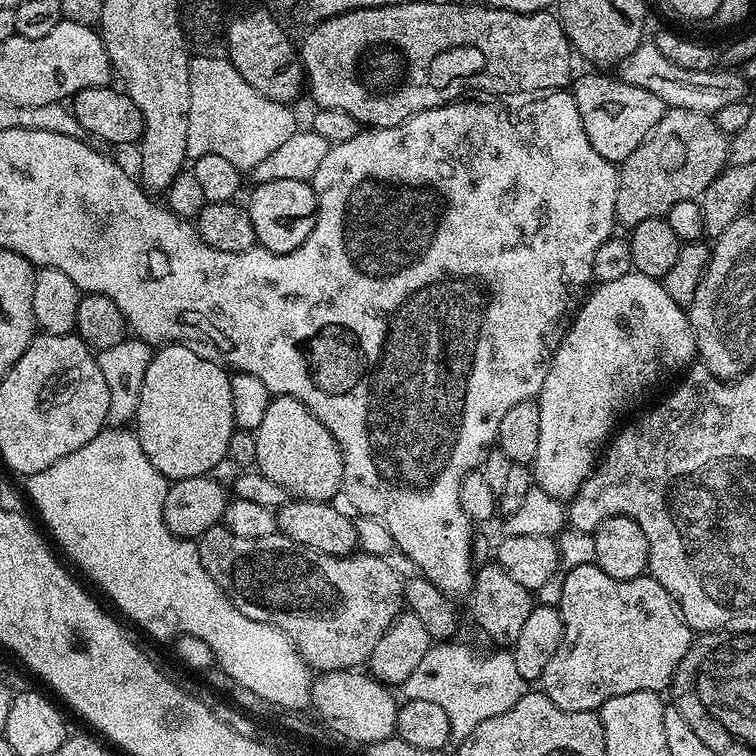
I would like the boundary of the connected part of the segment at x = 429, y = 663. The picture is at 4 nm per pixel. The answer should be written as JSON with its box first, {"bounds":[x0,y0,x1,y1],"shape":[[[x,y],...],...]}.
{"bounds":[402,643,530,742],"shape":[[[433,643],[432,647],[426,650],[421,664],[410,673],[410,678],[402,685],[402,692],[405,699],[432,701],[442,706],[450,720],[452,737],[459,742],[468,737],[486,718],[497,717],[498,714],[510,710],[510,707],[530,690],[530,682],[522,678],[511,651],[492,650],[496,652],[490,653],[489,656],[479,656],[478,653],[471,652],[466,645],[456,643]]]}

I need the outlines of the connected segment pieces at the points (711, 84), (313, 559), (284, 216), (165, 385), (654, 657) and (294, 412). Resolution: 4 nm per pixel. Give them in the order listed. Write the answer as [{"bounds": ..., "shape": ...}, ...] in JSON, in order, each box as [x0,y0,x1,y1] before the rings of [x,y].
[{"bounds":[618,42,749,114],"shape":[[[645,42],[630,54],[618,66],[619,79],[626,81],[630,86],[642,86],[642,90],[650,90],[668,108],[681,108],[707,114],[714,114],[722,110],[722,106],[730,106],[730,102],[738,102],[747,97],[749,81],[736,70],[686,70],[686,66],[674,66],[662,50],[656,48],[655,43]]]},{"bounds":[198,523,405,674],"shape":[[[223,523],[203,532],[198,538],[198,547],[206,574],[218,582],[232,605],[246,614],[246,618],[272,624],[279,632],[285,632],[296,645],[300,657],[320,674],[356,670],[367,665],[374,646],[378,646],[378,638],[386,634],[405,607],[402,579],[380,556],[331,556],[279,534],[266,538],[238,538]]]},{"bounds":[246,178,316,252],"shape":[[[282,178],[256,184],[253,189],[252,201],[247,201],[246,207],[254,222],[257,245],[271,252],[289,252],[302,246],[316,225],[316,191],[312,189],[311,183]]]},{"bounds":[134,344,236,482],"shape":[[[166,344],[153,351],[150,366],[146,366],[146,378],[142,378],[140,395],[136,398],[134,431],[148,461],[169,482],[215,473],[215,468],[228,460],[230,438],[236,428],[234,402],[230,398],[231,381],[232,376],[216,360],[207,360],[187,344]]]},{"bounds":[542,562,694,712],"shape":[[[593,562],[567,569],[559,583],[558,607],[564,633],[558,650],[554,650],[554,658],[546,662],[542,677],[542,691],[558,710],[596,712],[610,698],[618,698],[618,694],[634,694],[634,690],[663,693],[671,685],[678,662],[690,650],[694,633],[680,616],[671,594],[651,574],[619,580],[610,578]]]},{"bounds":[255,396,344,501],"shape":[[[272,396],[266,415],[258,422],[256,431],[255,467],[270,482],[278,482],[289,497],[301,500],[335,501],[344,486],[344,455],[335,438],[322,426],[312,411],[293,396]]]}]

